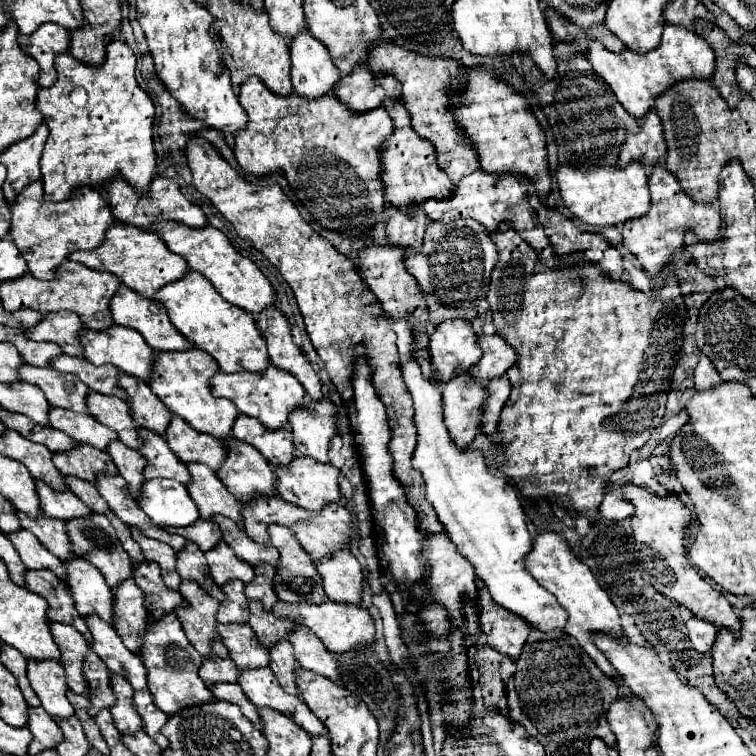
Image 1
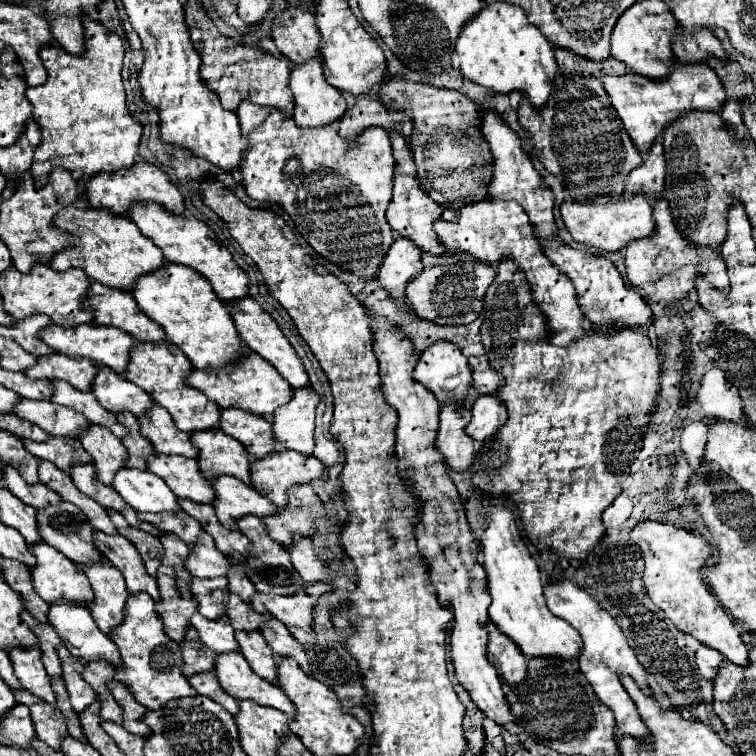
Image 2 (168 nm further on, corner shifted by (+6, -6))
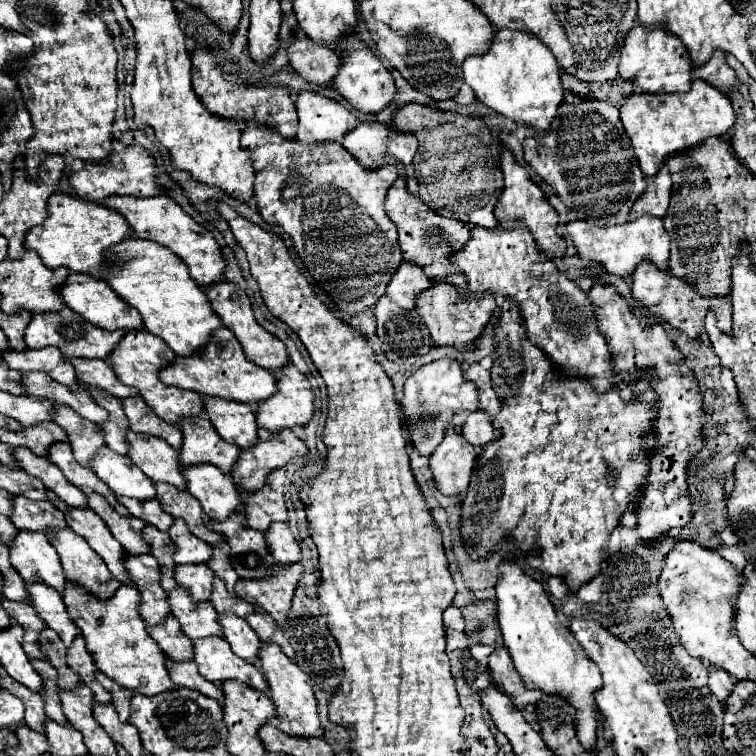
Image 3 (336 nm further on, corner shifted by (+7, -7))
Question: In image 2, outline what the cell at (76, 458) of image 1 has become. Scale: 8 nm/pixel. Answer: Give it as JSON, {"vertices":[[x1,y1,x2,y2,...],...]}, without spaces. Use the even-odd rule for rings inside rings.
{"vertices":[[50,437,48,441,22,441,24,447,38,459,46,459,54,463,62,471,70,471,72,463,90,463,92,457,86,453,80,441,68,441,68,437]]}

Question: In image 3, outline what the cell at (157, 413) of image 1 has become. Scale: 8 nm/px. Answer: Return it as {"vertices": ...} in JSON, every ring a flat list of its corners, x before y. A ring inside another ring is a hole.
{"vertices":[[69,358,69,362,75,366,75,372,79,374,79,384,87,388,97,388,105,390,117,398,127,398,127,396,137,396,139,392,131,386,125,386,119,382,111,366,103,360,97,358]]}

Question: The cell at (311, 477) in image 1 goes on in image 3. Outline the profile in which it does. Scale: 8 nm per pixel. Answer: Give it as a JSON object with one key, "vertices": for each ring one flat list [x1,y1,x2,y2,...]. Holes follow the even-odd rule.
{"vertices":[[283,430,279,438,259,438,259,446,255,450,243,450,235,470,231,470,231,478,235,484,251,494,259,492,267,476,295,458,309,456,309,448,299,440,291,430]]}

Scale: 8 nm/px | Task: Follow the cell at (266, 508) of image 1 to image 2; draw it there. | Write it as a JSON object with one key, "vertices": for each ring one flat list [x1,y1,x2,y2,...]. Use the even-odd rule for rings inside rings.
{"vertices":[[218,477,210,483,214,489,214,509,218,521,228,527,236,529,236,521,244,515,256,515,260,519,274,515,276,507,268,497,260,495,254,487,236,481,234,477]]}

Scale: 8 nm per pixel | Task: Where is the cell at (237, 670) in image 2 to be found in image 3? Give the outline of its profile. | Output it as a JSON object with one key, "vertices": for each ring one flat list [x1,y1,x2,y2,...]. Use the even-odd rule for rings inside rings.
{"vertices":[[199,638,199,642,193,640,195,646,195,662,199,666,199,672,205,680,221,686,227,680,243,682,263,694,269,694,267,680,263,678,263,672,241,660,233,650,229,648,229,642,225,638]]}

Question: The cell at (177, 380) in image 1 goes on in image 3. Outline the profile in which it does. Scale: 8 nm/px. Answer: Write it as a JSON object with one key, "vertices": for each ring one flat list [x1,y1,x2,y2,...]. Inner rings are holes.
{"vertices":[[129,330,123,336,123,342,119,342,119,348,115,348,115,354,111,354,109,364,115,370,117,378,139,390,141,398,149,404,149,408,163,418,169,424,177,424,183,418,193,418,193,416,201,416,205,412,205,400,201,394,197,392,189,392,189,390,179,390,175,386,167,386,159,380,159,370,161,370,161,358,159,354,173,354,173,350,157,336,149,334,147,330,139,330,133,332]]}

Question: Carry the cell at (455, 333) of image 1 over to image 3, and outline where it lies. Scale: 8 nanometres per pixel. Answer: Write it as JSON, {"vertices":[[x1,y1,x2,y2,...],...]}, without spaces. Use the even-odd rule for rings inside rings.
{"vertices":[[447,356,417,368,405,380,403,398,399,402,405,412,409,440,419,450,421,456,429,456,431,450,435,450,435,446,439,446,447,426,455,426,455,428,463,426,467,416,471,412,475,412,475,408,479,408,475,384,465,380,463,372,461,372,461,364]]}

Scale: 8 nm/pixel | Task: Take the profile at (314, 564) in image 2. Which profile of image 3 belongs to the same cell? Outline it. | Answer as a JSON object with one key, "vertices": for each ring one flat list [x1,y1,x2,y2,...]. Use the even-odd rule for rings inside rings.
{"vertices":[[275,522,275,526,271,526,271,530,267,532,267,546,271,546,275,560,287,568,301,560,301,546,293,538,291,528,283,522]]}

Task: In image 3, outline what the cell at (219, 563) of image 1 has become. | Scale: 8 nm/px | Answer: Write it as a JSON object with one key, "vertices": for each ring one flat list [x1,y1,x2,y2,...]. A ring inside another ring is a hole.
{"vertices":[[175,518,175,526,171,526,169,536,177,546,175,550,177,564,205,564,213,554,213,548,207,542,199,540,195,534,191,534,187,524,179,518]]}

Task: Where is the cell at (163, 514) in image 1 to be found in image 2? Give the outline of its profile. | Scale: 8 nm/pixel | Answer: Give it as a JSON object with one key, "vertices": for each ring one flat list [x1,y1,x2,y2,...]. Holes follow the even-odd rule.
{"vertices":[[122,467,116,473,112,487,138,513,160,513,180,509,180,505,176,503,176,495,168,489,168,485,148,471,136,473,136,469]]}

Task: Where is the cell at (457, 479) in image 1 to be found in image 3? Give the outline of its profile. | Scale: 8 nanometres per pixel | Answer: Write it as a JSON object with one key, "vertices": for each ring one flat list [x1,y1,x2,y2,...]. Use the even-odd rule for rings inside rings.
{"vertices":[[503,560,499,564,499,580,495,590,497,622,505,640,505,648,509,650,525,686,539,688,549,694,563,694,567,700,571,700,577,708,577,738,583,746,587,746,587,750,591,750,597,742,597,706,593,692,601,686,599,668,591,658,587,658,569,628,561,626,543,586,537,580,529,578,515,560]]}

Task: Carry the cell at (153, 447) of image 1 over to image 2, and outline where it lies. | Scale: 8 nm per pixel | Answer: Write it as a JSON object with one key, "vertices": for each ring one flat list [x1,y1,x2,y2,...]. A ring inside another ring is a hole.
{"vertices":[[118,413,118,423,124,425,128,429,128,435,122,439,126,451,128,451,128,459,126,465,132,469,146,469,146,461,154,455,154,447,150,445,150,441,146,437,140,435,140,427,138,427,138,419,132,417,132,413]]}

